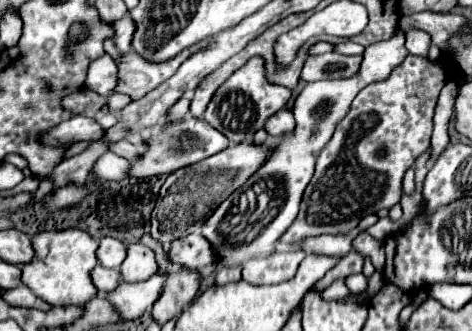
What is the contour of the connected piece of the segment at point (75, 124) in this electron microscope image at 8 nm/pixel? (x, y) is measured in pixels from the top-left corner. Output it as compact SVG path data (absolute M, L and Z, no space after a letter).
M76 115L56 127L52 127L50 131L46 131L42 135L42 141L44 143L50 143L50 145L58 145L58 143L72 143L72 141L86 141L86 143L92 143L96 139L100 139L104 135L104 129L94 121L94 119L88 119L88 117L82 117L82 115Z

